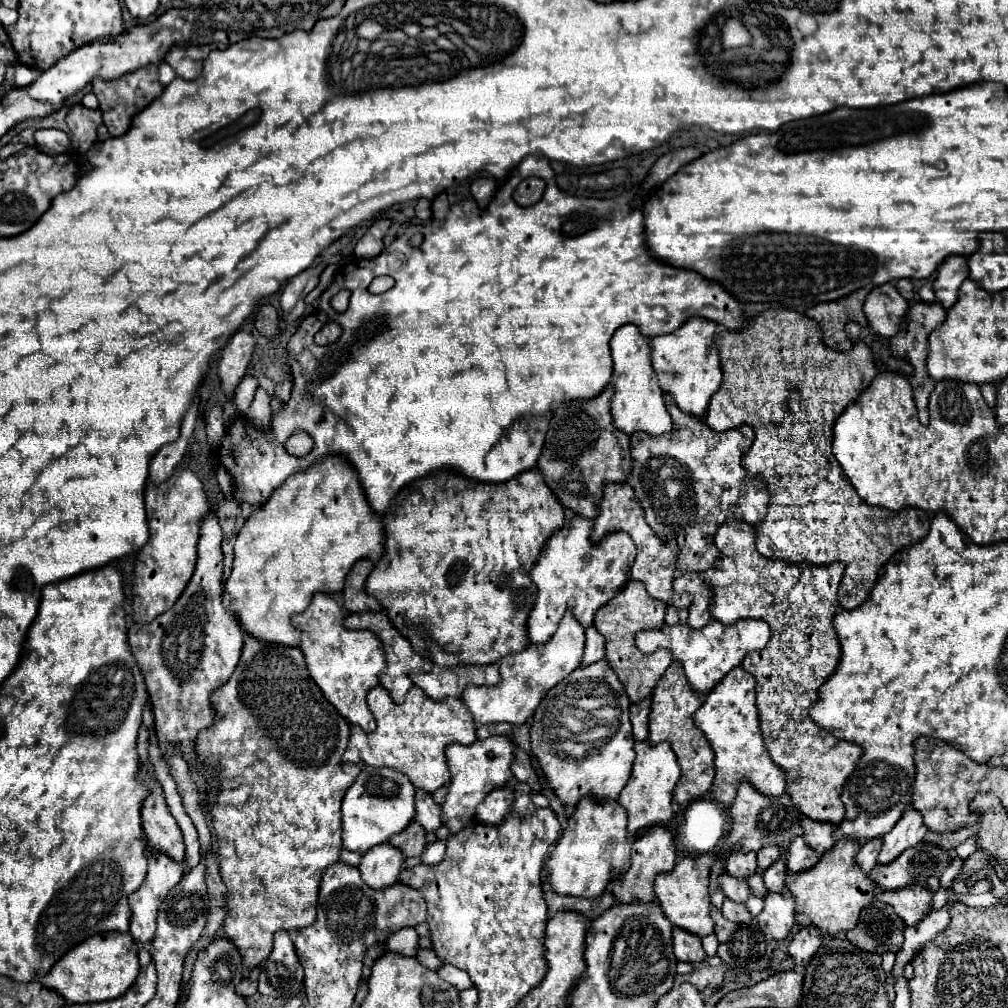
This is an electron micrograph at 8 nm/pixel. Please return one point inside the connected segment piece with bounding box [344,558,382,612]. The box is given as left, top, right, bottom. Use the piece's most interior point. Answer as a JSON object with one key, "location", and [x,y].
{"location":[357,600]}

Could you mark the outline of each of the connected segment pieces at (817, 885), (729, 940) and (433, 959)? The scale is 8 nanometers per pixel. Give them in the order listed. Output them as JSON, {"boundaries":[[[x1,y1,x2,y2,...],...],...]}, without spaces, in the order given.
{"boundaries":[[[840,838,830,852,824,852,820,862,798,874,788,874,786,888,796,898,798,914,806,914,810,922,830,936,840,936,856,926,860,910,874,900,874,880,856,864,856,854,860,850,860,842,854,838]],[[710,908,710,914,714,918,714,932,716,938,720,942,718,948,718,956,722,958,722,968,712,968,708,974,708,968,698,968,686,976,676,976,680,982,692,982,704,996,706,1004,716,1004,722,996,726,996,732,990,744,988,744,986,752,986,776,972,786,972,786,970,794,970,794,960,788,952,788,940,774,940,774,938,766,938,760,928,756,924,736,924,730,922,722,916,720,908]],[[418,950,418,954,416,954,416,958,418,960,422,960,422,964,426,966,426,968,432,968,432,970,438,970,444,962,440,962,440,958,438,958,438,954,434,952,434,950]]]}

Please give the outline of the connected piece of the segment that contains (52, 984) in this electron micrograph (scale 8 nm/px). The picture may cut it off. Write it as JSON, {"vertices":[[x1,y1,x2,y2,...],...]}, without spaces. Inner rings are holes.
{"vertices":[[104,932,80,942,76,948,64,954,60,962,56,962,52,970,48,970,48,974,36,976,36,980,40,984,46,984,46,988,56,990,68,1004,84,1004,122,996,134,984,138,970,138,944,128,934]]}

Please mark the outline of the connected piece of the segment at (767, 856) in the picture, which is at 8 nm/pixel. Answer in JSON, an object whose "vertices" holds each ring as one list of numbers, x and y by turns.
{"vertices":[[778,846,762,848,762,850,758,852,758,866,760,866,762,870,766,870,766,868,768,868,770,864,774,864,778,858,780,858,780,850,778,850]]}

